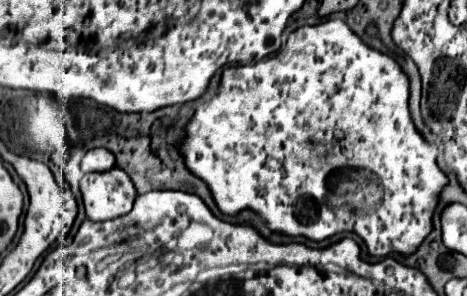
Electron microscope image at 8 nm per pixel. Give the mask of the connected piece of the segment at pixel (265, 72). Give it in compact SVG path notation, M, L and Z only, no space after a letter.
M330 20L318 26L302 26L288 36L286 46L276 56L266 58L258 64L225 67L218 94L196 108L196 116L190 120L186 128L188 136L180 148L184 148L184 158L188 168L192 168L196 176L204 178L210 184L214 200L224 214L236 214L244 208L250 208L268 222L270 230L288 236L306 236L310 240L324 240L332 234L352 230L366 242L366 248L372 256L384 256L390 252L410 254L432 230L432 212L436 208L436 196L440 194L448 178L436 164L436 154L438 154L436 146L428 144L412 124L408 110L408 94L410 94L408 78L400 70L398 62L392 56L368 48L348 28L344 20Z

